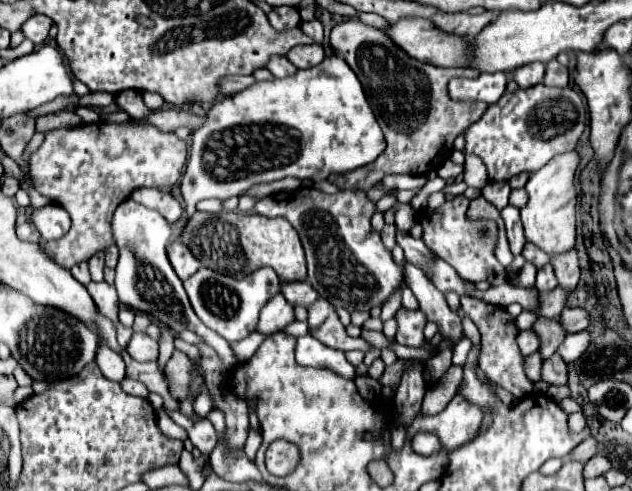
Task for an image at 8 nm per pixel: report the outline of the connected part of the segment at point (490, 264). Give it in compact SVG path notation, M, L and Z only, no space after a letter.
M455 196L451 202L445 202L439 210L431 212L431 216L427 218L423 226L423 242L427 244L427 248L441 260L449 262L457 274L461 278L469 278L471 282L481 282L481 280L487 280L491 286L495 284L503 284L503 282L509 282L509 284L515 284L515 274L507 274L505 268L497 262L497 258L493 256L493 244L495 244L495 238L487 236L479 236L479 224L491 224L493 232L497 233L497 225L494 221L486 218L479 219L479 222L469 222L465 212L467 212L467 206L469 206L469 200L465 196Z

